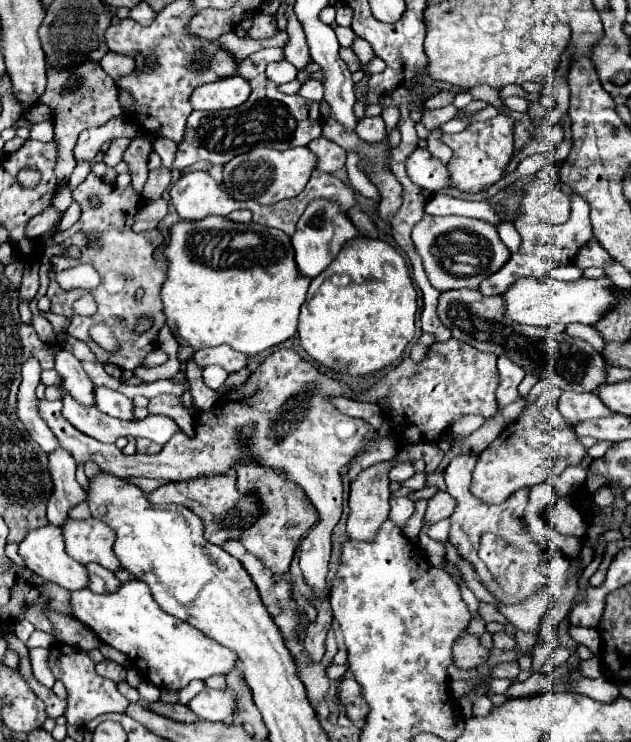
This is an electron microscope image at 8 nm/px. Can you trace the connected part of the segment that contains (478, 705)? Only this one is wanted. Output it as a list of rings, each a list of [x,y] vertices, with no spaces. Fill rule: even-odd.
[[[479,695],[473,703],[473,715],[475,717],[485,717],[491,709],[493,709],[493,703],[485,695]]]

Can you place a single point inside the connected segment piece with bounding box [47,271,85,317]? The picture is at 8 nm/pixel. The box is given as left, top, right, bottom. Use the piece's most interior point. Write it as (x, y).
(61, 302)

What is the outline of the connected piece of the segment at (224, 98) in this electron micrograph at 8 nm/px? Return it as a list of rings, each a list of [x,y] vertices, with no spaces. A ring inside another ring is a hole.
[[[243,77],[233,79],[221,79],[217,83],[201,85],[191,95],[193,109],[205,109],[205,111],[219,111],[219,109],[233,109],[243,105],[251,95],[251,87]]]

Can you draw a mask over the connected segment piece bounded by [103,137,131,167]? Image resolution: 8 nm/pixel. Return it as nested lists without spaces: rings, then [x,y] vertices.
[[[125,137],[113,139],[111,147],[103,153],[103,163],[105,163],[107,167],[115,167],[117,163],[121,163],[121,155],[123,155],[123,151],[129,147],[129,143],[131,143],[131,139],[125,139]]]

